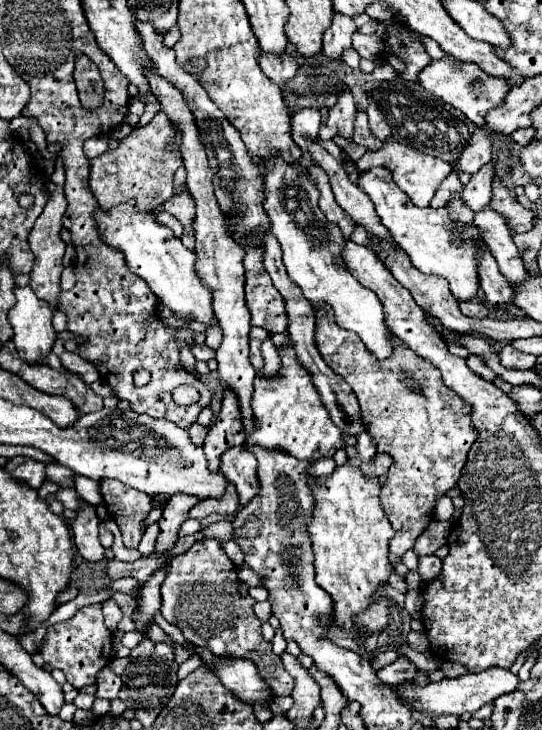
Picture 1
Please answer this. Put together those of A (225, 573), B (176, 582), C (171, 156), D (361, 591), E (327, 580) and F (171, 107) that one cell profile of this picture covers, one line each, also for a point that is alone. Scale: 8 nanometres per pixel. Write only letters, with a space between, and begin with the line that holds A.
A B
C
D E
F

